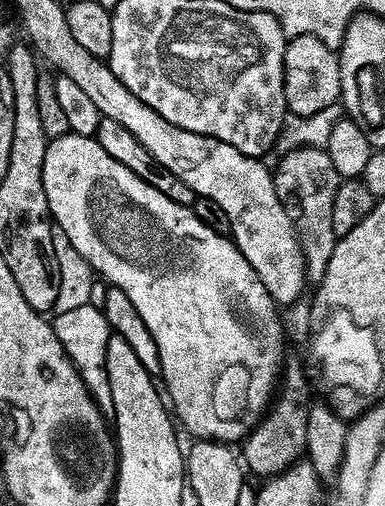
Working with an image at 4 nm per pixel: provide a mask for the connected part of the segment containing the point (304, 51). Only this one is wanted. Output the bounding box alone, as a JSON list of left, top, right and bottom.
[283,35,341,117]

